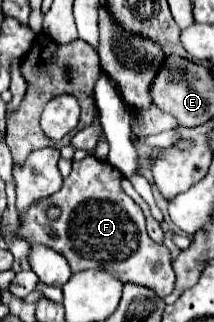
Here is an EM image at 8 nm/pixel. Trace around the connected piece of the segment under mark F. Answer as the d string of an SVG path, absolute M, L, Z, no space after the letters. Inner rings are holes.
M87 156L81 162L73 162L73 172L63 180L61 192L49 196L49 200L31 206L23 224L21 234L29 244L45 244L55 252L63 254L71 266L71 272L87 268L105 270L121 282L133 282L155 290L157 296L165 298L175 284L175 272L171 268L171 252L151 242L145 230L145 216L141 208L123 192L123 174L117 172L109 162ZM51 206L61 210L59 218L47 218Z

